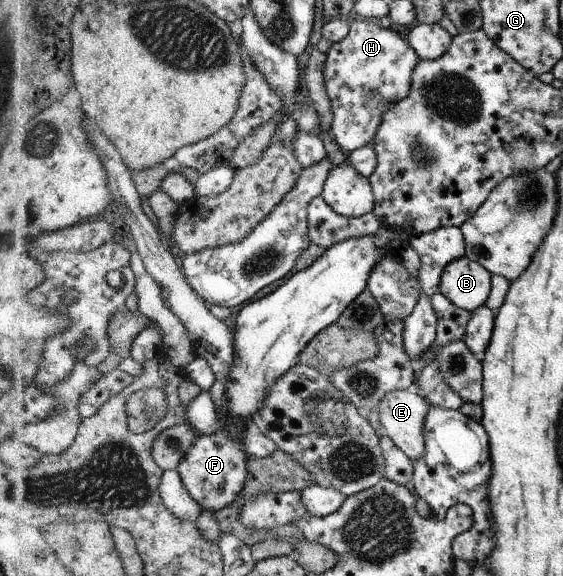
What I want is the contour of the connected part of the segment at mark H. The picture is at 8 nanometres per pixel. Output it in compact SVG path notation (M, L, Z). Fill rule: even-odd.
M352 17L350 31L346 39L333 43L326 53L323 69L324 87L330 99L332 123L330 135L344 151L356 151L373 141L384 116L398 100L409 95L413 83L413 73L416 71L420 58L410 43L406 43L396 31L384 29L378 23L368 23L368 20Z

